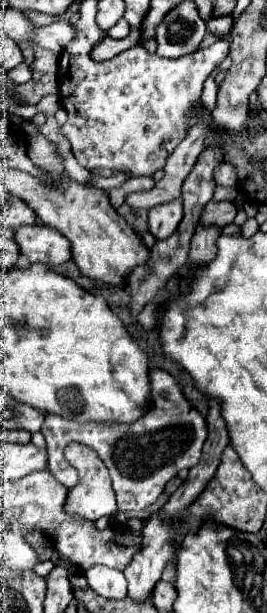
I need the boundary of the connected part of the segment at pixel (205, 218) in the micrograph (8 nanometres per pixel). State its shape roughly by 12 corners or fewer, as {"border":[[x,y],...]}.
{"border":[[210,200],[202,212],[202,224],[226,226],[234,222],[234,202]]}

